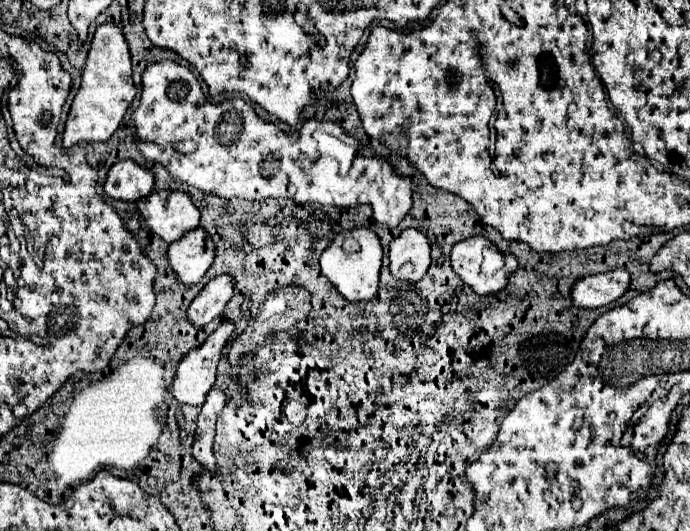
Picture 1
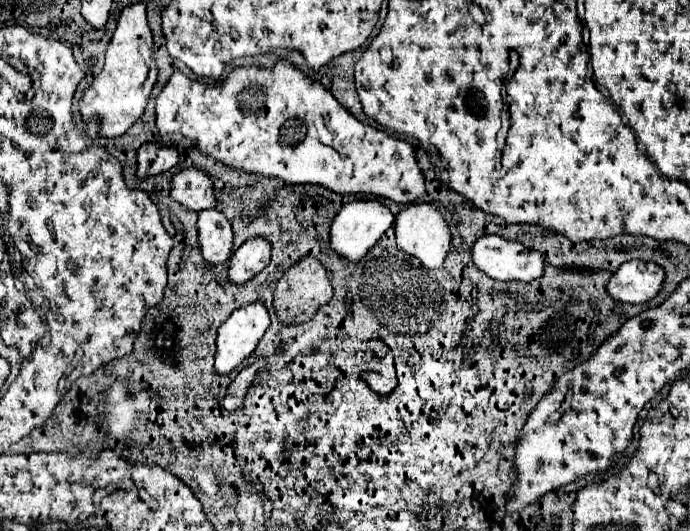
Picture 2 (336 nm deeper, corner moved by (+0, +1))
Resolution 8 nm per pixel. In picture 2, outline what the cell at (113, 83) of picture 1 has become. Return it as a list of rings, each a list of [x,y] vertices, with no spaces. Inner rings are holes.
[[[142,3],[128,5],[122,9],[118,17],[116,31],[106,51],[106,61],[102,73],[92,81],[90,89],[94,89],[94,101],[90,109],[84,111],[84,121],[96,117],[100,121],[100,137],[120,137],[124,135],[132,123],[144,113],[152,87],[156,83],[156,63],[152,53],[152,31],[146,23],[146,7]]]

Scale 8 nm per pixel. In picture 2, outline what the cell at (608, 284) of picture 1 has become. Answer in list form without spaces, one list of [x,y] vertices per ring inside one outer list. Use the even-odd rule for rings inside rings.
[[[626,261],[608,281],[608,295],[620,303],[644,303],[652,299],[664,281],[664,269],[656,263]]]

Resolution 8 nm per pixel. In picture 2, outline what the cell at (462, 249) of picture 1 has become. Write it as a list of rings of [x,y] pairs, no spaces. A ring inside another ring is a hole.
[[[484,235],[472,245],[474,265],[496,281],[534,281],[542,275],[544,257],[518,241]]]

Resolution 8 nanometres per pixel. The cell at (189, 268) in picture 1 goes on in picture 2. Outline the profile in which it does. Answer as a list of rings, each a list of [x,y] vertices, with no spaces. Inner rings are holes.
[[[206,209],[198,213],[198,245],[202,259],[208,263],[224,263],[232,253],[232,227],[222,213]]]

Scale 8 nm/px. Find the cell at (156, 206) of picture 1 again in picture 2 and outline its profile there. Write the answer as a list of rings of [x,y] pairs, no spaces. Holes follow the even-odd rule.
[[[194,167],[182,169],[172,177],[170,197],[182,203],[184,207],[188,207],[190,211],[212,209],[216,205],[210,177]]]

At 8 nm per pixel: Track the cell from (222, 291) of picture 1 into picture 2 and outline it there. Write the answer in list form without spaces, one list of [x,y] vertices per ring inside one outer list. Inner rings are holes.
[[[262,237],[246,241],[240,249],[234,251],[228,265],[228,281],[230,283],[246,283],[254,275],[258,275],[270,261],[270,243]]]

